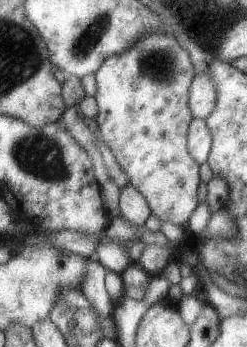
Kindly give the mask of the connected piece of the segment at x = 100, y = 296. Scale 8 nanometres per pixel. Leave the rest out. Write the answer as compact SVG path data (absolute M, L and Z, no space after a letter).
M86 260L79 289L99 315L111 317L115 302L105 287L106 273L107 270L98 261Z

